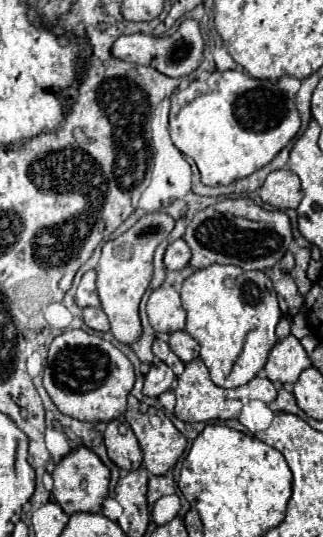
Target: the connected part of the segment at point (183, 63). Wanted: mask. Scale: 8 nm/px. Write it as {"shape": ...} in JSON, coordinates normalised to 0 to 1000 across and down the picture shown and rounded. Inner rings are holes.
{"shape":[[[573,35],[548,58],[573,58],[573,69],[560,65],[517,65],[517,69],[474,69],[474,65],[443,65],[443,61],[418,61],[418,65],[375,65],[356,84],[350,84],[350,102],[362,110],[399,114],[399,117],[424,117],[424,121],[455,121],[474,128],[492,128],[492,136],[517,140],[517,143],[554,143],[554,140],[585,140],[598,136],[622,110],[628,110],[628,95],[635,95],[635,76],[622,69],[622,54],[616,43],[598,35]]]}

